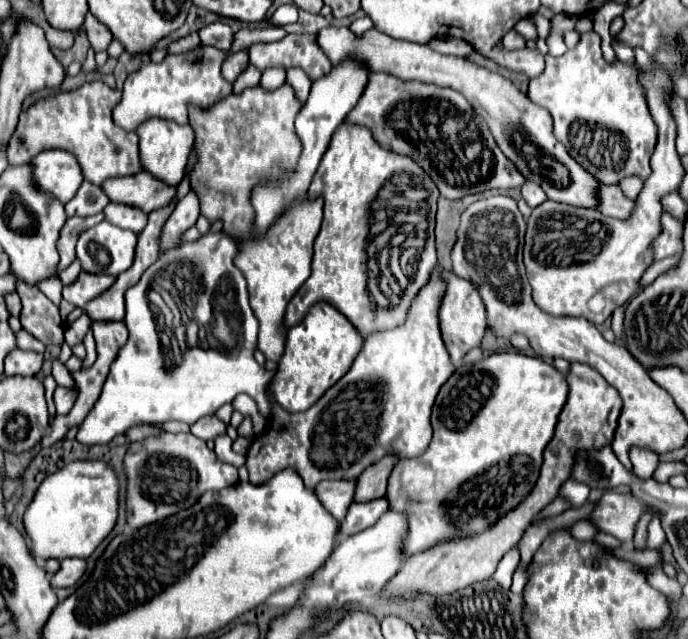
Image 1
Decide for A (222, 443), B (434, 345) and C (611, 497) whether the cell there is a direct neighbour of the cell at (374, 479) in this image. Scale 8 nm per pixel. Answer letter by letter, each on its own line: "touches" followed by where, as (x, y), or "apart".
A: apart
B: touches (377, 461)
C: apart

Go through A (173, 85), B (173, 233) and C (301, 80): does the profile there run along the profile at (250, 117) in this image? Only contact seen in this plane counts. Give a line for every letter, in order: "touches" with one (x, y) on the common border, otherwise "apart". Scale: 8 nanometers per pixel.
A: touches (205, 109)
B: touches (198, 199)
C: touches (293, 92)

